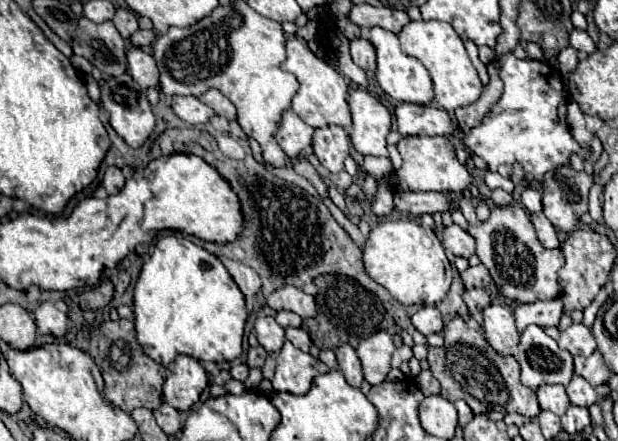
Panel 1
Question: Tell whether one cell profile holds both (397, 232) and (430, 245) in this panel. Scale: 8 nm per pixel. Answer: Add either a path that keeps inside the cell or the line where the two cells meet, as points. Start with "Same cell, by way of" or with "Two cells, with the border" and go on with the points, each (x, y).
Same cell, by way of (415, 230)

